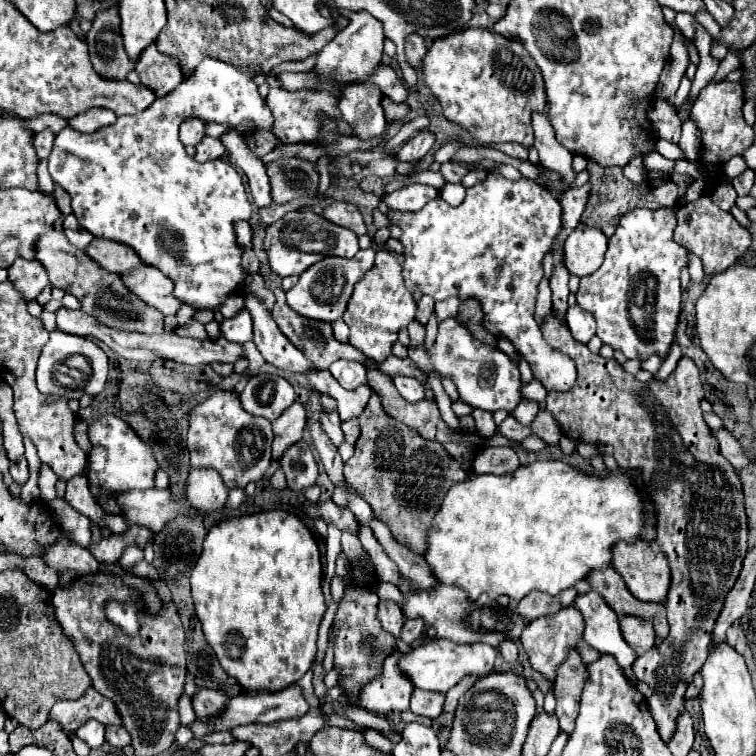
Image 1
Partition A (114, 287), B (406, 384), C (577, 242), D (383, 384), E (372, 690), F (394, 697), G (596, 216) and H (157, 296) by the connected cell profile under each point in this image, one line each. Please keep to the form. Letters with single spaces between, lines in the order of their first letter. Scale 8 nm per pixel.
A
B
C
D
E F
G
H

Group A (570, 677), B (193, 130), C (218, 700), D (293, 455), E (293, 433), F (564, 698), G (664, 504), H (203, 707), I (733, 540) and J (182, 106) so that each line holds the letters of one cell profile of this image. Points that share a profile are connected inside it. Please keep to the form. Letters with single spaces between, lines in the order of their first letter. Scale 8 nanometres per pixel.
A F
B
C H
D
E
G I
J

